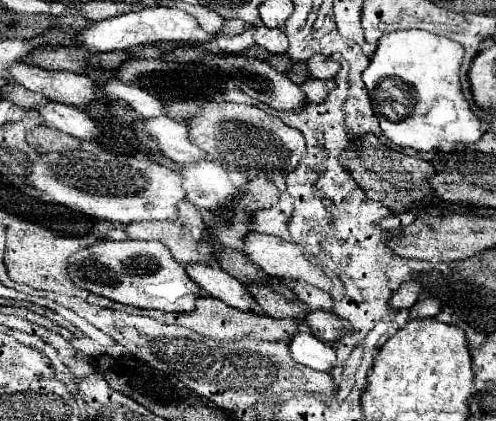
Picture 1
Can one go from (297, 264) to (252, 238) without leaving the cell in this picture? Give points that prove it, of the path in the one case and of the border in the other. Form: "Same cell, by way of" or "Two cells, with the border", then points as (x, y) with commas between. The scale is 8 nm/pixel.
Same cell, by way of (274, 255)

